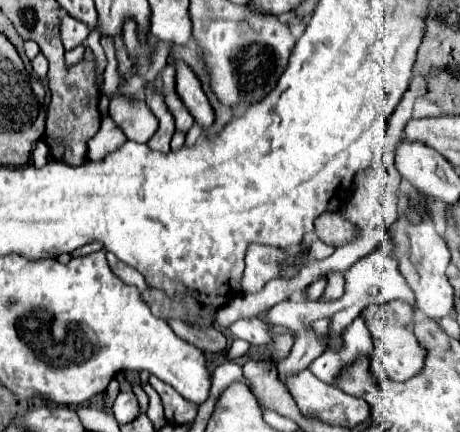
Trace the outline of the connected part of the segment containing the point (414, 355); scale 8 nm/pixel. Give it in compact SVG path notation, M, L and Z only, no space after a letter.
M388 302L386 306L370 306L370 310L366 310L366 314L360 314L360 318L366 318L370 334L374 338L374 352L370 358L370 366L372 366L372 372L380 380L406 382L422 370L426 350L418 342L418 338L412 330L414 316L416 316L414 308L406 306L406 302Z

